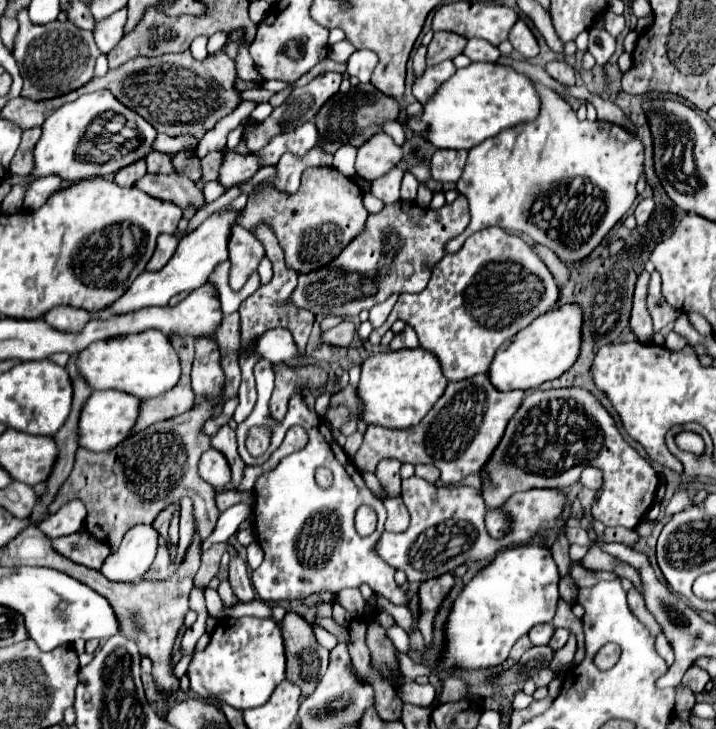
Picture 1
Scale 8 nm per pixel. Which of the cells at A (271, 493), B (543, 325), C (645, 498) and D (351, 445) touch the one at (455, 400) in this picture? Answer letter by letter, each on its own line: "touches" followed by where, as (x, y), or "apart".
A: touches (355, 465)
B: touches (500, 389)
C: touches (504, 431)
D: touches (359, 446)

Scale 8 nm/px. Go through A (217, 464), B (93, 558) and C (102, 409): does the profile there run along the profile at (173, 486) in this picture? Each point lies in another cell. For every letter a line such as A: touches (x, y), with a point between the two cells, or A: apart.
A: touches (199, 472)
B: touches (98, 539)
C: touches (110, 449)

